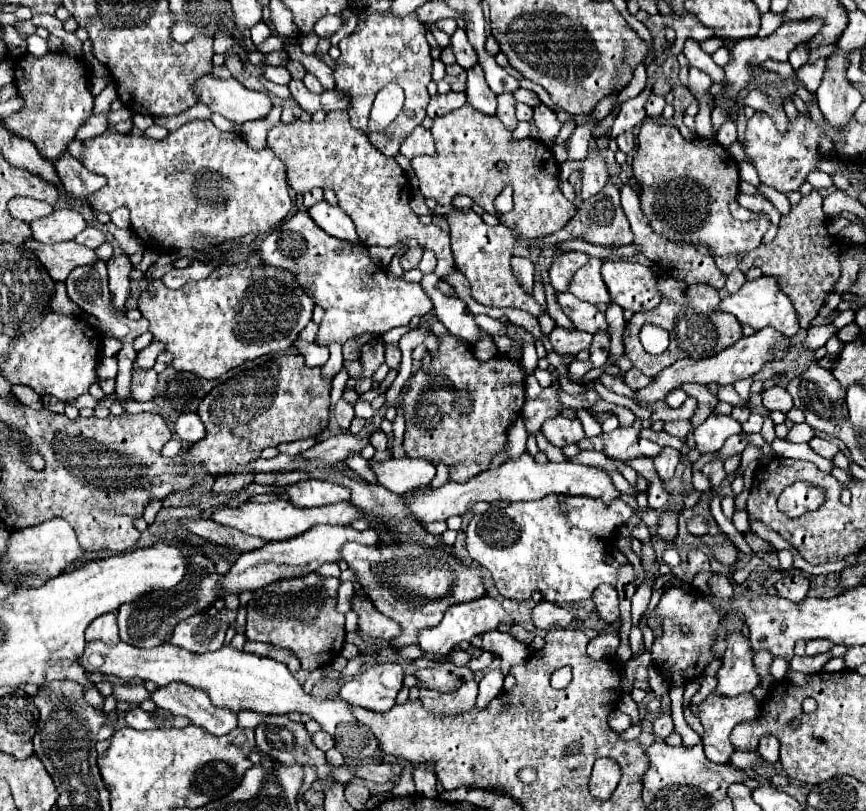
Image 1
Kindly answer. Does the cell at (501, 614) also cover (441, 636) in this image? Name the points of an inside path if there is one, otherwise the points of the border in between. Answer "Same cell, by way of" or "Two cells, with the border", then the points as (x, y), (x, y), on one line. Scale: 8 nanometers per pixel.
Same cell, by way of (458, 635)

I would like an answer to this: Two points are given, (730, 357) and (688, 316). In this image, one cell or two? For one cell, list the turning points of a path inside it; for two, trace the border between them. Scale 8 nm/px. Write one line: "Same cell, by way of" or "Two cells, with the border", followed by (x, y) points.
Two cells, with the border (665, 370), (670, 365), (685, 358), (702, 360), (703, 358), (710, 358), (715, 356), (715, 354), (720, 354), (725, 348), (733, 346), (743, 337)

